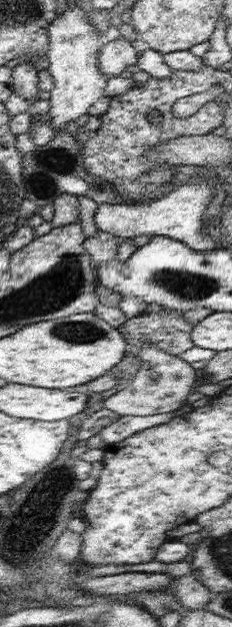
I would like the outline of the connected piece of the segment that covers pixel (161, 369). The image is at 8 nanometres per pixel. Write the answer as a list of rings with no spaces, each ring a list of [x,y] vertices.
[[[146,343],[136,350],[141,367],[133,381],[125,389],[104,400],[104,407],[123,415],[155,415],[155,413],[171,413],[177,411],[183,404],[196,397],[195,371],[190,363],[161,351],[152,343]]]

